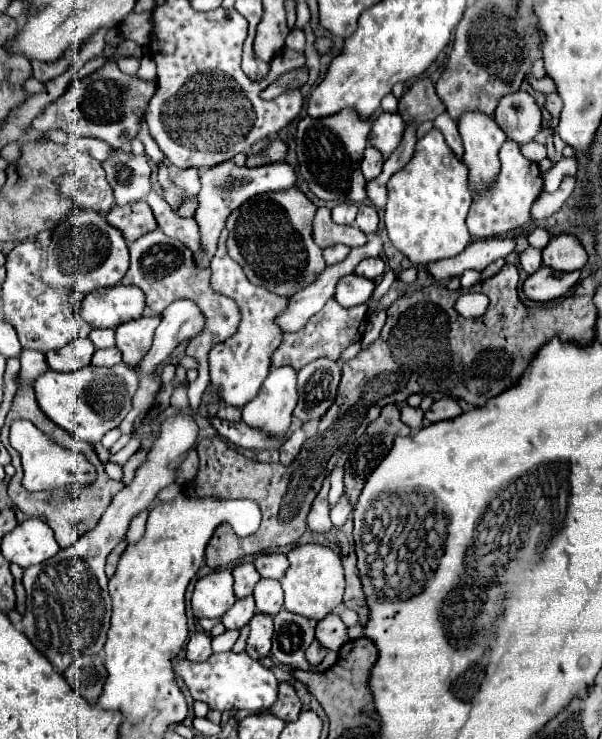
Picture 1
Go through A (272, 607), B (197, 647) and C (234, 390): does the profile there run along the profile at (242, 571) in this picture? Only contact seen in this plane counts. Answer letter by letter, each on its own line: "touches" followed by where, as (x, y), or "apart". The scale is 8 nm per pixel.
A: touches (254, 586)
B: apart
C: apart

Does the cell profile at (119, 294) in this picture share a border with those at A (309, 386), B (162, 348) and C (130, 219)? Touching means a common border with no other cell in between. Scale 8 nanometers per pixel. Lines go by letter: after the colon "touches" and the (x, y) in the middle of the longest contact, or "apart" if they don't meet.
A: apart
B: apart
C: apart

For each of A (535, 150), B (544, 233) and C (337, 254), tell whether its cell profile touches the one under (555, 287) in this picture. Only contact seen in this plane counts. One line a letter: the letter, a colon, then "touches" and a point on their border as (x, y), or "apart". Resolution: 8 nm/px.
A: apart
B: apart
C: apart

